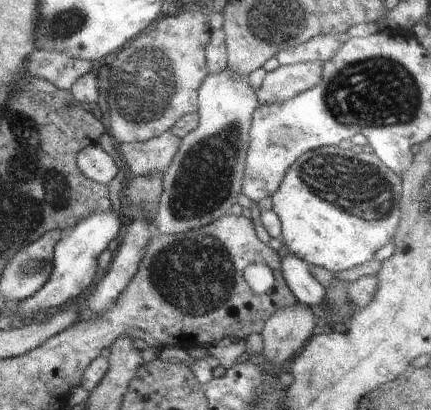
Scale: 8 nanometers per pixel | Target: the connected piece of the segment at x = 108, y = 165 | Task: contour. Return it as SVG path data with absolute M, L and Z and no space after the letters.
M97 143L87 145L80 150L77 164L88 179L104 186L108 186L118 173L114 159Z

